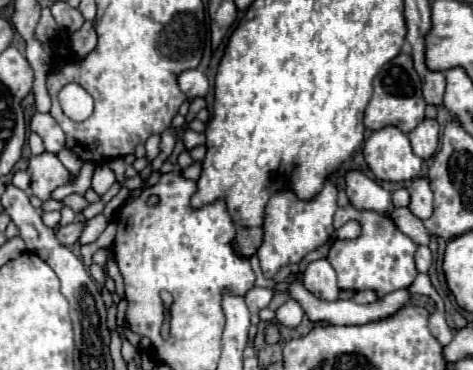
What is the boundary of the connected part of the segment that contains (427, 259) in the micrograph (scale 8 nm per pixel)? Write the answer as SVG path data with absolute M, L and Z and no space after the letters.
M419 247L417 253L415 253L415 263L417 263L417 271L419 273L427 273L429 267L431 267L431 251L429 247Z

